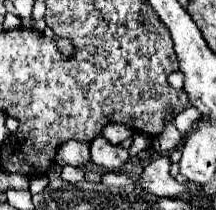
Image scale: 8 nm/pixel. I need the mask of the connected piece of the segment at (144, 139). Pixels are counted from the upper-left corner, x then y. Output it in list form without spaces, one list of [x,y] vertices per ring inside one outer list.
[[[139,132],[139,134],[135,134],[135,142],[133,142],[133,146],[129,148],[129,154],[131,154],[131,156],[137,156],[137,154],[143,152],[149,144],[151,144],[151,138]]]

